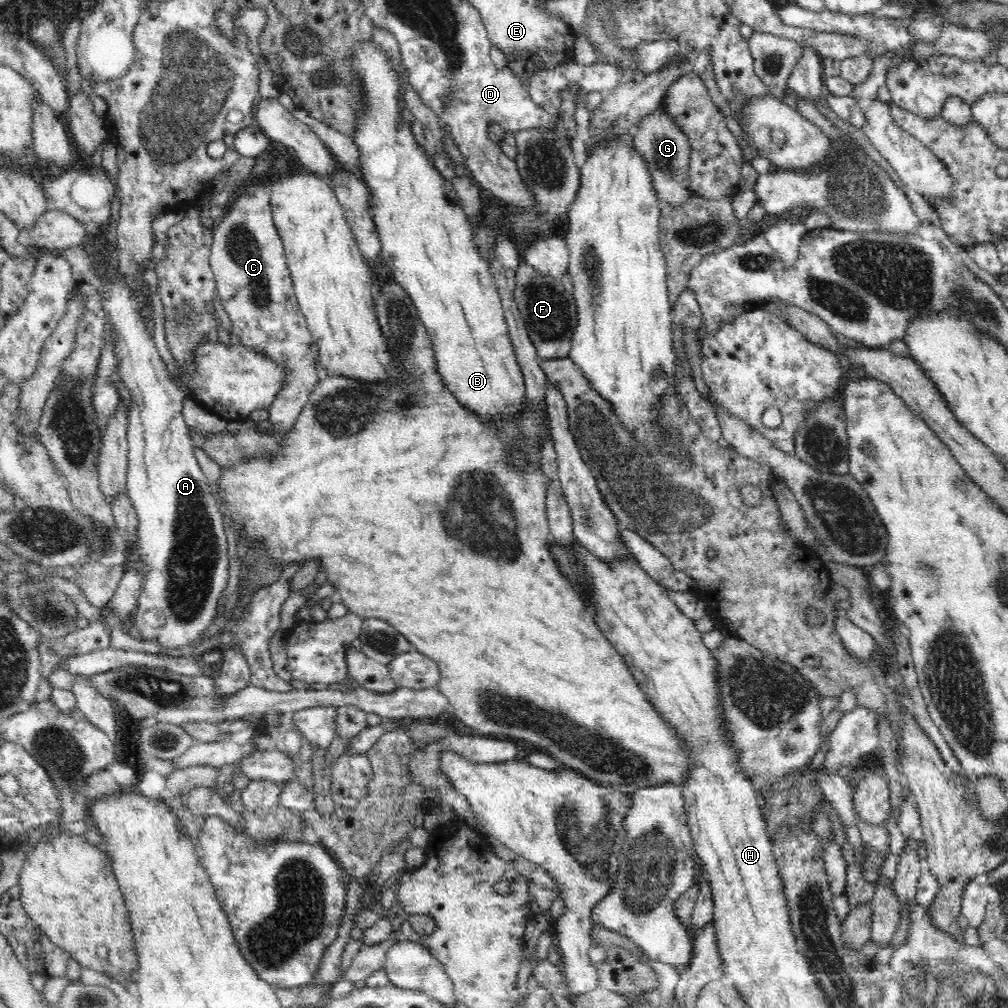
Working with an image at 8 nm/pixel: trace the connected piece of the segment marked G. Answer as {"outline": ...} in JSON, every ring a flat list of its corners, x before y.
{"outline":[[660,104,652,114,641,119,636,132,633,132,634,147,644,158,648,170,653,179,655,194,662,204,670,206,684,206,690,202,694,192,690,189,688,166,690,166,690,154,692,147,688,137,672,119,663,111,663,104]]}

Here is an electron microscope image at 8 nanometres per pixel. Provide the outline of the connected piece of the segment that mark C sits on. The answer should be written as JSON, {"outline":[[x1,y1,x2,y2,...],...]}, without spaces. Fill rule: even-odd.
{"outline":[[255,179,237,189,236,194,224,209,223,217,213,226,210,265,215,274,217,294,233,324,233,334,240,337,240,342,245,347,268,355,286,373,284,386,278,390,274,403,268,408,271,427,279,436,286,436,300,416,301,410,308,403,312,389,320,380,316,370,319,352,295,295,285,248,274,224,270,202,271,194,266,181]]}

